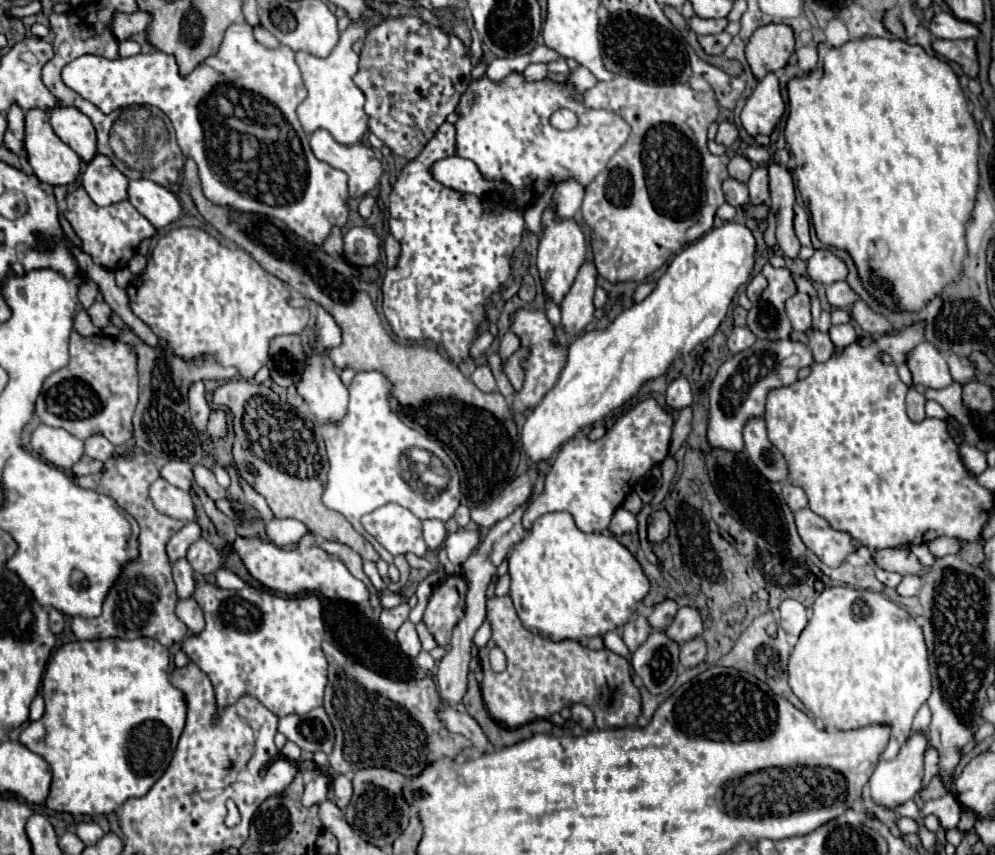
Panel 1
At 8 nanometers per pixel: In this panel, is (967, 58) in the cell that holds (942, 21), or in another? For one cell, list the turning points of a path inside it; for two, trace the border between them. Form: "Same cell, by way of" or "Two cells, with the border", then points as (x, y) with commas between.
Two cells, with the border (933, 38), (941, 38), (946, 40), (959, 40), (966, 38), (975, 39)

